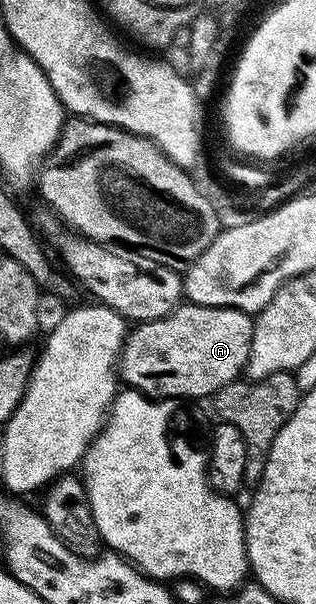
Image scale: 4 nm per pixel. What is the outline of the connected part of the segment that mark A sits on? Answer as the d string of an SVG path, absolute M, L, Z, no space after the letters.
M184 302L165 318L136 323L128 331L123 353L119 355L118 375L128 389L152 398L178 398L192 402L198 396L214 397L224 386L240 379L246 369L254 325L255 321L248 313L236 308L214 308Z

